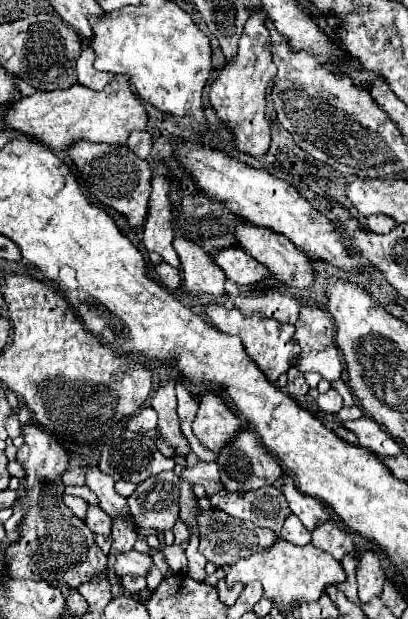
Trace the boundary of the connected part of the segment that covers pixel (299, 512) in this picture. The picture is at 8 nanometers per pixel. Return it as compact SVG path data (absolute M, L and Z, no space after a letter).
M283 475L283 487L281 487L283 495L289 501L291 511L301 519L301 523L305 523L305 527L309 527L309 531L313 531L313 527L321 521L327 519L329 515L325 515L325 505L309 495L303 495L301 491L297 491L297 485L293 481L293 477Z

